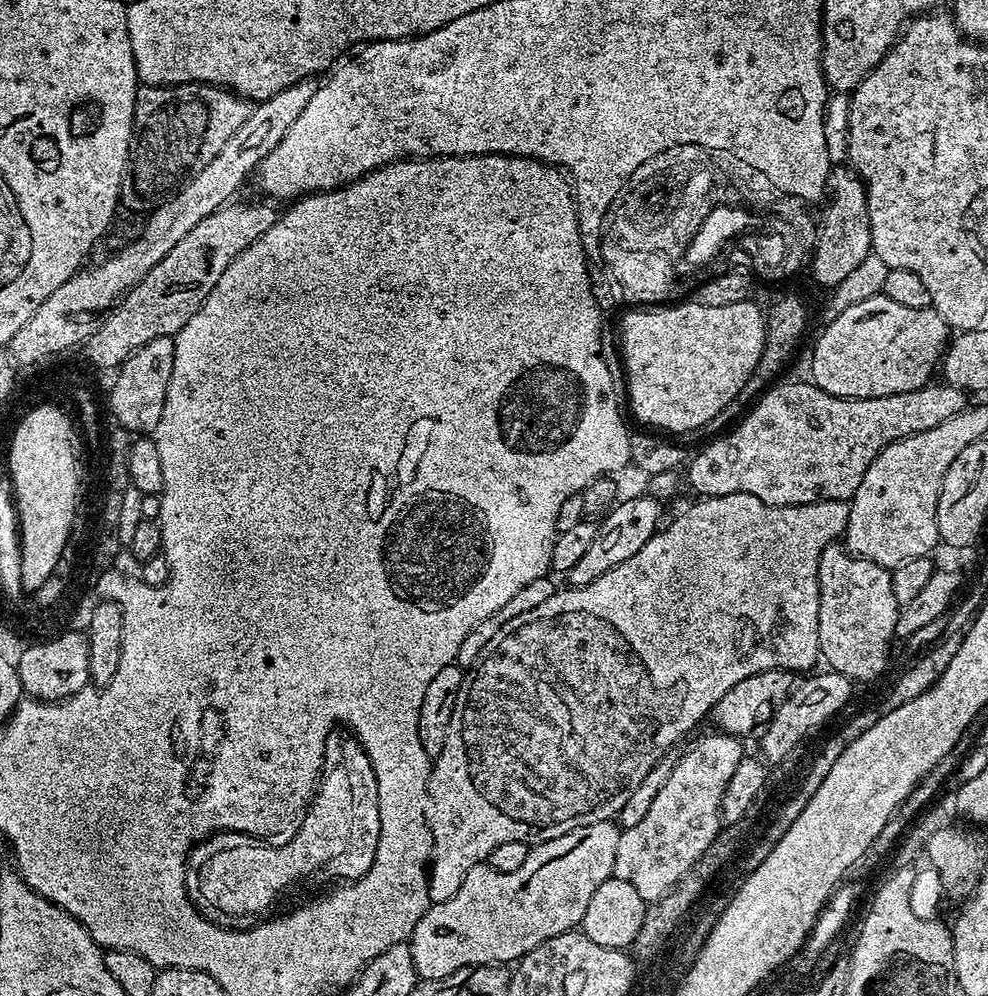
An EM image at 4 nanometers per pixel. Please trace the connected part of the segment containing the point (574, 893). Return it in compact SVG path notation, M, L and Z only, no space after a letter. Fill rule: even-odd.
M599 820L535 845L518 870L499 872L487 862L474 866L454 898L432 904L418 918L408 944L417 977L437 980L479 964L508 966L546 938L573 931L595 890L612 876L621 831L619 823Z

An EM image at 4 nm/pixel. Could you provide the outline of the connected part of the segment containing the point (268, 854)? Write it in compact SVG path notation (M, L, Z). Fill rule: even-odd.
M346 720L334 722L324 760L326 760L326 766L324 768L318 766L318 784L312 784L312 790L316 790L314 792L316 798L306 801L305 809L302 810L300 825L297 825L296 831L291 831L285 839L267 840L263 836L245 831L218 830L206 838L202 838L194 846L190 846L188 852L184 852L181 879L184 896L189 901L189 905L193 907L194 913L203 916L206 923L220 928L221 932L255 932L256 929L263 927L263 924L272 921L274 917L284 917L292 909L296 909L299 904L304 903L305 900L313 901L334 888L351 889L359 887L359 881L366 878L366 874L371 873L372 868L375 867L374 861L378 858L381 840L383 839L383 796L381 795L380 773L376 769L376 761L372 760L368 745L365 744L363 736L356 731L355 725Z

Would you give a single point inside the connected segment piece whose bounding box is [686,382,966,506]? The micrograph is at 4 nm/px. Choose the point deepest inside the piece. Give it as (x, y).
(798, 445)

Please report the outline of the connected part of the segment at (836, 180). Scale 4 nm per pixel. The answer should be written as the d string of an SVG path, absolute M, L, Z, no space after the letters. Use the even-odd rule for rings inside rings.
M836 166L830 172L830 188L818 220L818 235L814 251L810 257L812 276L826 290L836 288L866 257L873 253L870 234L870 210L868 209L868 189L864 181L848 166Z

